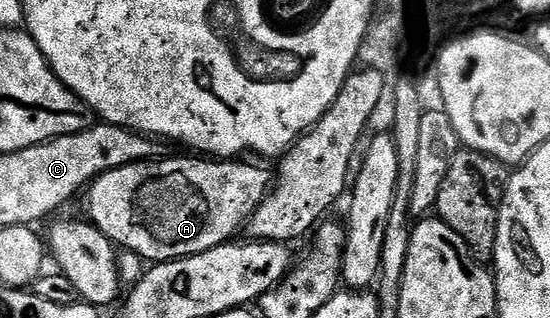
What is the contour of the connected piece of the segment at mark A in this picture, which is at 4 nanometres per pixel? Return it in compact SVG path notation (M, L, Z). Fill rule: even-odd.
M185 155L189 157L169 157L164 159L154 159L151 161L135 161L127 167L119 167L115 171L107 171L103 175L94 177L84 190L85 209L88 220L97 230L103 234L108 241L112 241L114 246L122 250L137 254L145 263L160 263L162 261L177 261L180 257L190 257L199 255L208 249L214 249L217 245L223 245L234 240L237 232L242 232L243 226L248 222L250 213L265 202L265 198L271 192L271 173L265 169L260 169L257 165L244 165L241 159L202 159L197 155Z

